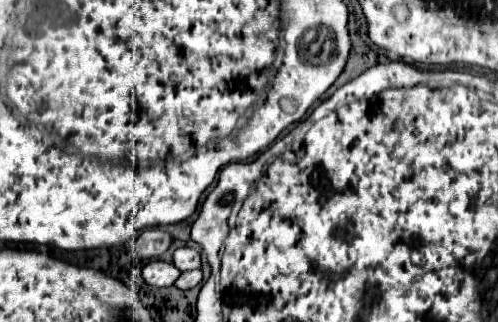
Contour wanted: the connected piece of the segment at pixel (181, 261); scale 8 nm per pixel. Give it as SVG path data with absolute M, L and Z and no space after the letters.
M177 248L175 256L173 256L173 264L181 272L187 272L187 270L199 268L201 266L201 258L199 258L199 252L195 248Z

